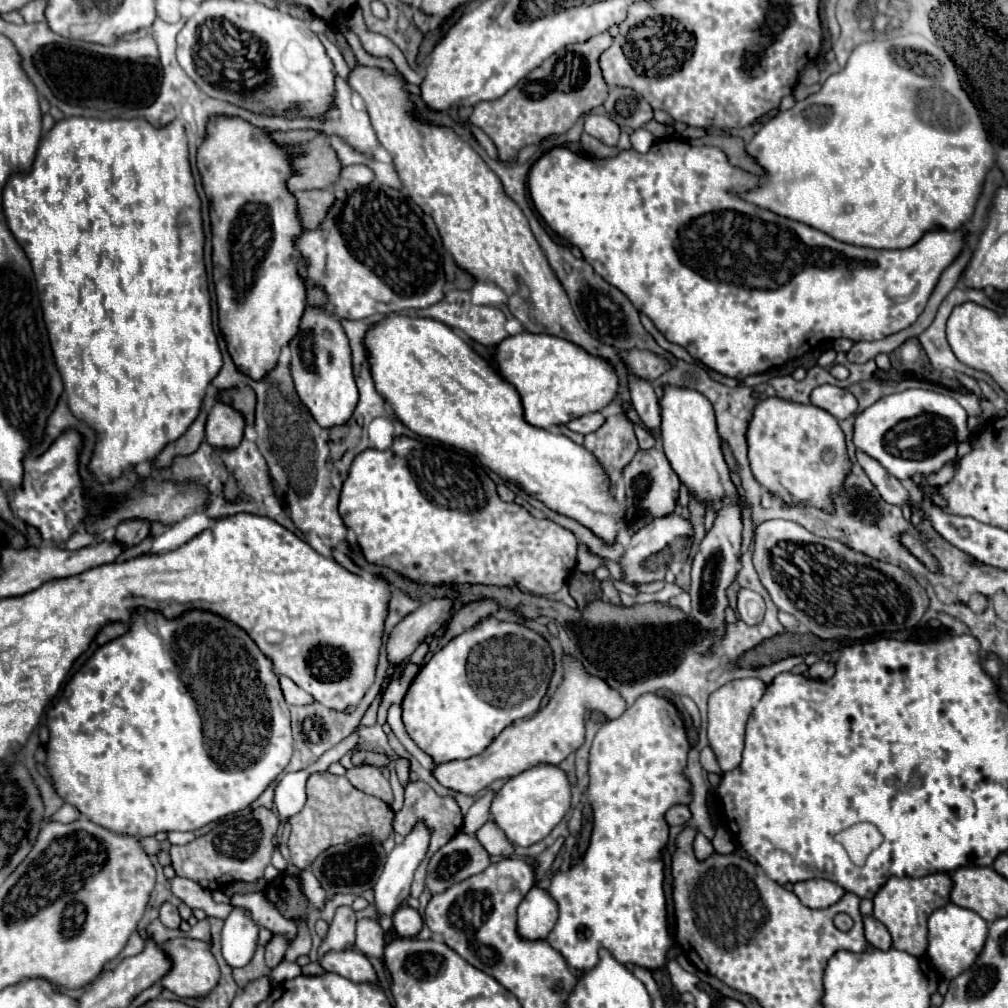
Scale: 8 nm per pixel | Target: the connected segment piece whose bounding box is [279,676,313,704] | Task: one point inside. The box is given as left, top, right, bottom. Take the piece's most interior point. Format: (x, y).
(293, 694)

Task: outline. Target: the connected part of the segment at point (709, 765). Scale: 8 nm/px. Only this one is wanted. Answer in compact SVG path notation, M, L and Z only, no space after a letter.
M705 746L705 748L701 750L699 762L701 762L701 766L703 766L707 772L717 772L717 774L721 774L721 770L719 770L719 766L717 766L717 760L715 760L715 754L713 754L713 750L711 750L709 746Z

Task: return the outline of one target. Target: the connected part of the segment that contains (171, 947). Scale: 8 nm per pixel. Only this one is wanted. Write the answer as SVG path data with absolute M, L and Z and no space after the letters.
M173 938L173 940L159 944L159 948L171 960L169 972L161 978L161 984L167 990L175 992L181 998L193 998L193 996L207 996L215 988L215 984L219 980L219 966L217 966L213 954L209 952L207 942L193 940L193 938Z

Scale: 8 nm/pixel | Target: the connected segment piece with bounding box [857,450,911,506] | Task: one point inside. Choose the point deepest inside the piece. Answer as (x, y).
(891, 489)

